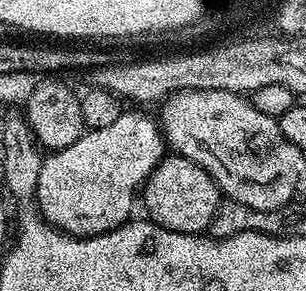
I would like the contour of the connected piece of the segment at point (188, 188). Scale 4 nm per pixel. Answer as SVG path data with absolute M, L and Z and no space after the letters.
M178 155L164 156L163 160L151 170L147 180L141 189L141 201L147 204L150 220L156 225L161 225L165 229L170 229L172 233L194 233L202 234L210 230L211 220L221 203L221 190L201 166L193 163L189 159Z

